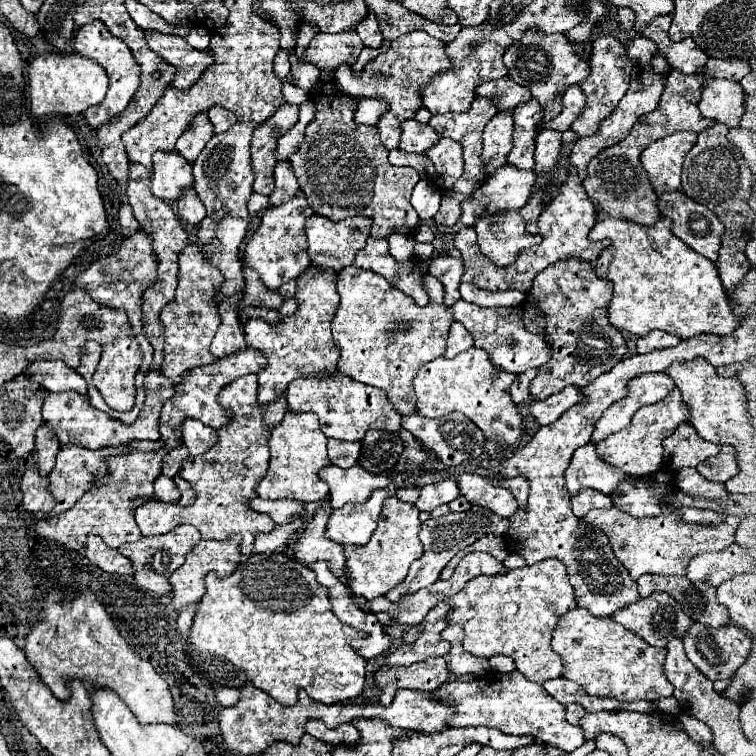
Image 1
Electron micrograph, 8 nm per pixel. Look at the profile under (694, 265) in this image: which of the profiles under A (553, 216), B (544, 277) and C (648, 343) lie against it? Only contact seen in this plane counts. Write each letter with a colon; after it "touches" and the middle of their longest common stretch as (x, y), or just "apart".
A: touches (597, 240)
B: touches (610, 299)
C: touches (661, 330)

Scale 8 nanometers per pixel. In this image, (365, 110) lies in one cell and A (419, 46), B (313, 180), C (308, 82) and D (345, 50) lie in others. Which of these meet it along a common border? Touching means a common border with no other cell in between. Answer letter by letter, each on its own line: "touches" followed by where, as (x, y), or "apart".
A: touches (377, 98)
B: touches (356, 121)
C: apart
D: apart

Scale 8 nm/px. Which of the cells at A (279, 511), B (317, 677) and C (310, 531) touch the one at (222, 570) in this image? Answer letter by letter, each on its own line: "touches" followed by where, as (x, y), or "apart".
A: apart
B: touches (218, 576)
C: apart

